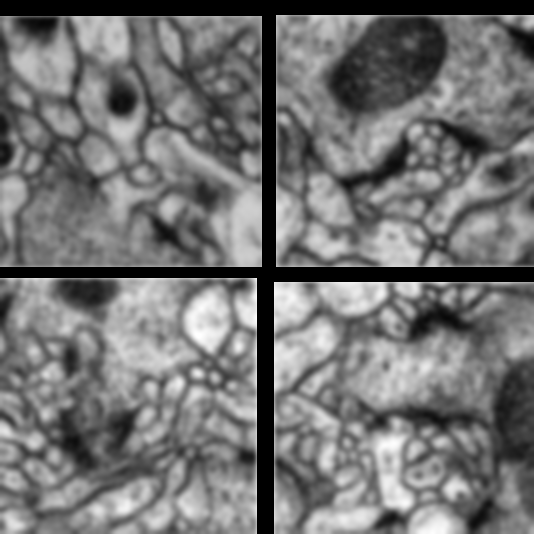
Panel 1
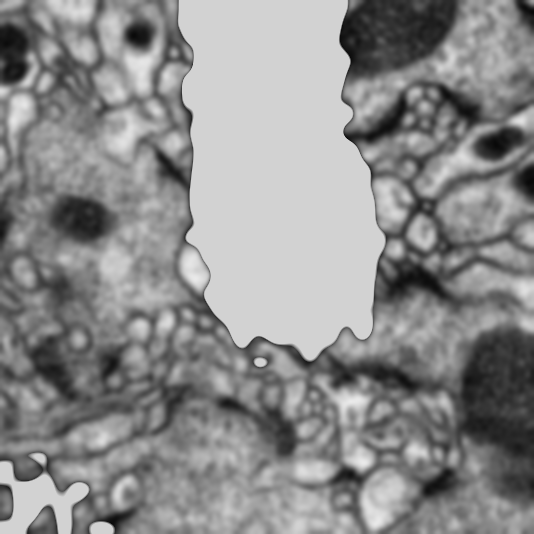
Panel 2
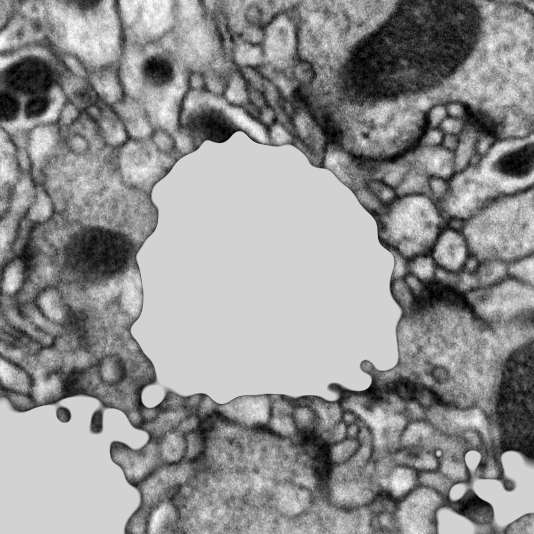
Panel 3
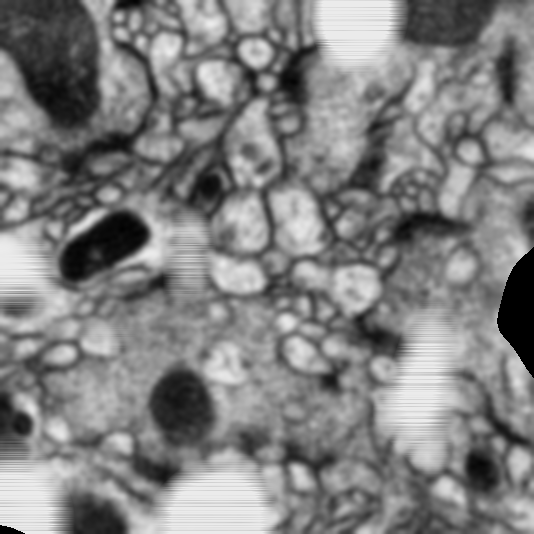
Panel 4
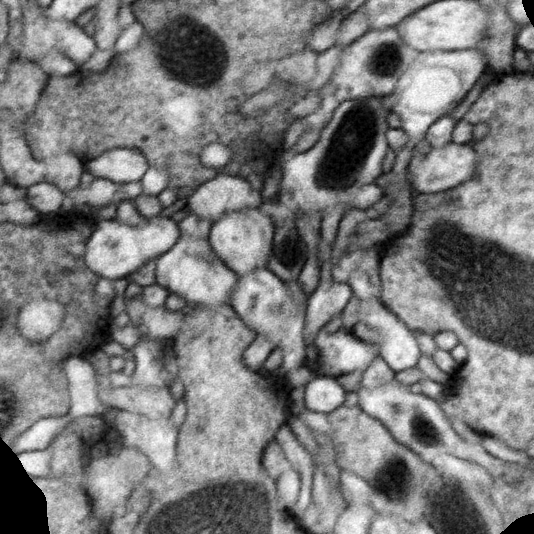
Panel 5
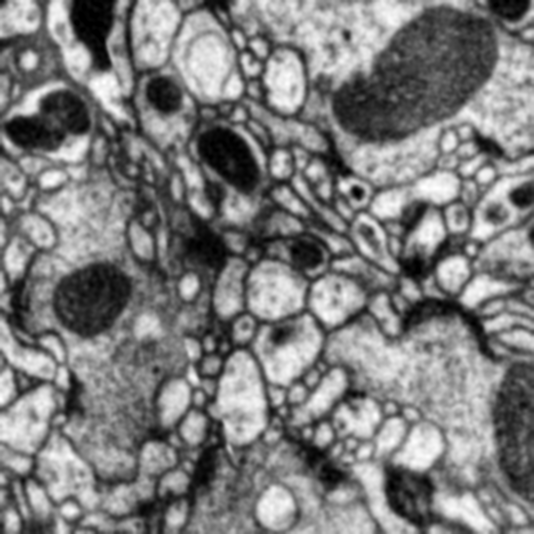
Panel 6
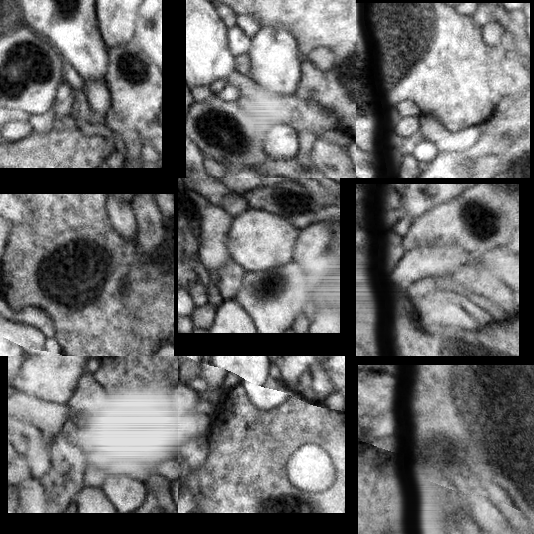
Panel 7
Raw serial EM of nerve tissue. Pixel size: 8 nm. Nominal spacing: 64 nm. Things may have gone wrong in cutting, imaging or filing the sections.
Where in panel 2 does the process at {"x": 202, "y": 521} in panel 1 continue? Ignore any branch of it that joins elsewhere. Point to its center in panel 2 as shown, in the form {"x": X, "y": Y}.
{"x": 163, "y": 446}

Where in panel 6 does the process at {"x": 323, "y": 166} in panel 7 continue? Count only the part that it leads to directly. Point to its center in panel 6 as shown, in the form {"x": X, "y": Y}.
{"x": 322, "y": 182}

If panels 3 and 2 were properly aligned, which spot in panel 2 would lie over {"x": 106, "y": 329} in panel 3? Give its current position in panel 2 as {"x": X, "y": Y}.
{"x": 75, "y": 297}

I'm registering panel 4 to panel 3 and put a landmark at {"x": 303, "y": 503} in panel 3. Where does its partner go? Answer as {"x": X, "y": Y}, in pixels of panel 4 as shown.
{"x": 469, "y": 253}

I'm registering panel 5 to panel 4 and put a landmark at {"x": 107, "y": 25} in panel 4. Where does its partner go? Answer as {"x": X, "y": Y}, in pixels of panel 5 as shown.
{"x": 462, "y": 339}

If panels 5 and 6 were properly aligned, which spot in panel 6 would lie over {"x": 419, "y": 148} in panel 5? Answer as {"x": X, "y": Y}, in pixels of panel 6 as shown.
{"x": 259, "y": 94}

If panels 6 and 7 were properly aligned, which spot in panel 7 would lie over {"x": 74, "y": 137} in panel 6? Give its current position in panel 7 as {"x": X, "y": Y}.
{"x": 38, "y": 87}

